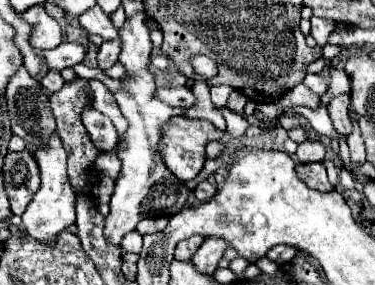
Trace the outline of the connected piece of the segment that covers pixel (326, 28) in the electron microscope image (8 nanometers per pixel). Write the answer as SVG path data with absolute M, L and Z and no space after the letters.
M311 16L311 36L317 40L319 46L325 46L329 42L331 32L335 30L335 22L327 20L327 18L319 18L319 16Z

